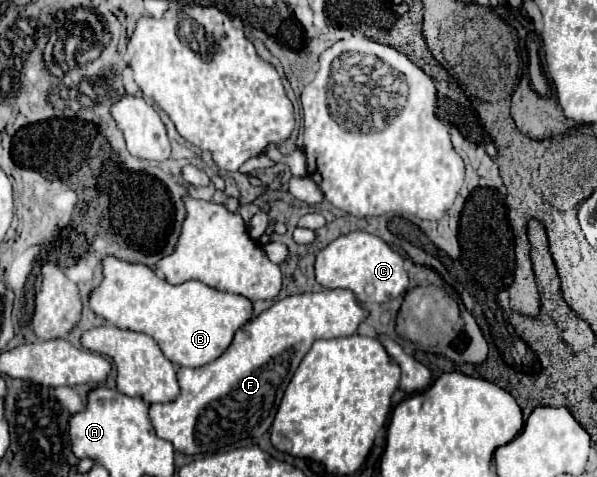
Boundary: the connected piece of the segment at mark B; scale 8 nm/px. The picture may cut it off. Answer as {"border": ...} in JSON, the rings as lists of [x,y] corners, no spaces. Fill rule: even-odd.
{"border":[[[106,254],[102,282],[90,292],[90,310],[108,324],[144,332],[154,338],[162,354],[178,366],[204,366],[216,360],[232,342],[234,332],[252,316],[252,302],[244,296],[220,292],[202,282],[170,284],[146,264]]]}

